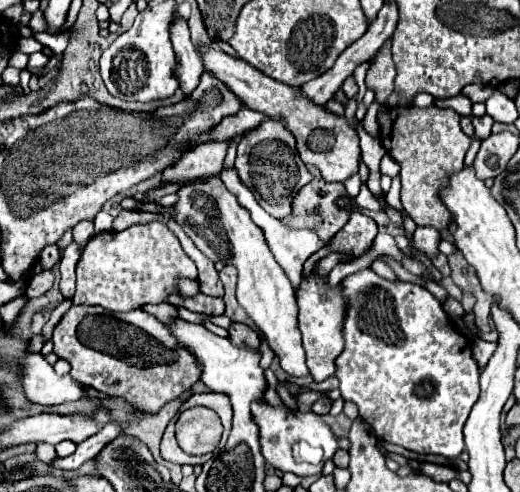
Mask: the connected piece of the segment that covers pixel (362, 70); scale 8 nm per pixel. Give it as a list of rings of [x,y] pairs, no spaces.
[[[372,60],[366,63],[362,63],[354,70],[353,76],[359,87],[359,91],[356,98],[357,104],[362,103],[363,97],[367,91],[367,87],[365,85],[365,77],[366,77],[366,71],[368,70],[368,65],[370,65],[371,63]]]

